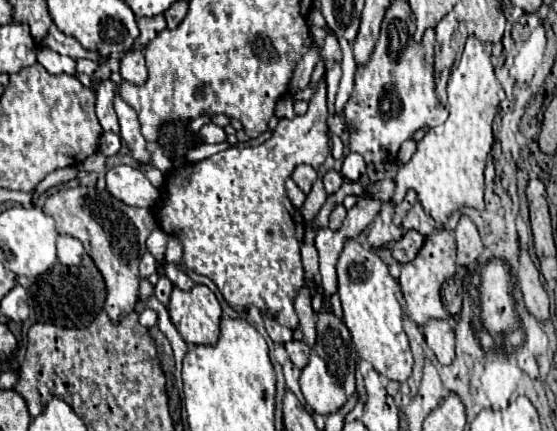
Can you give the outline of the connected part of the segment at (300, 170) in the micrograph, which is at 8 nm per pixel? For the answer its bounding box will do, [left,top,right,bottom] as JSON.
[292,165,318,195]

